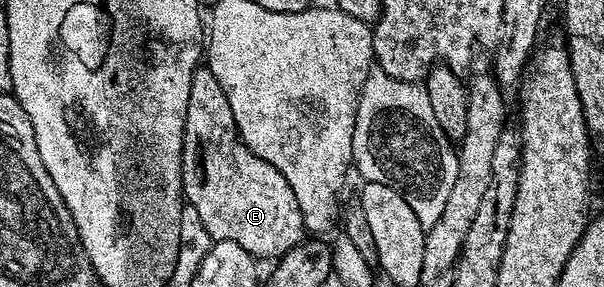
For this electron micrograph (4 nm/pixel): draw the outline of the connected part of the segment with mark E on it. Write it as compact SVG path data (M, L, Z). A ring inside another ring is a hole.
M208 69L195 70L194 80L190 86L190 96L186 104L186 128L182 134L182 193L185 202L189 206L196 209L196 213L200 213L200 221L204 221L204 229L209 233L211 240L214 241L236 241L236 245L240 245L244 249L248 249L248 253L253 255L255 260L270 259L277 260L284 253L288 253L296 244L303 242L304 224L302 221L302 210L296 201L296 193L292 193L292 185L288 185L286 178L272 165L268 165L260 157L256 157L246 148L242 142L236 121L232 117L232 105L228 105L228 97L224 93L224 89L220 89L220 85L216 81L216 77Z

